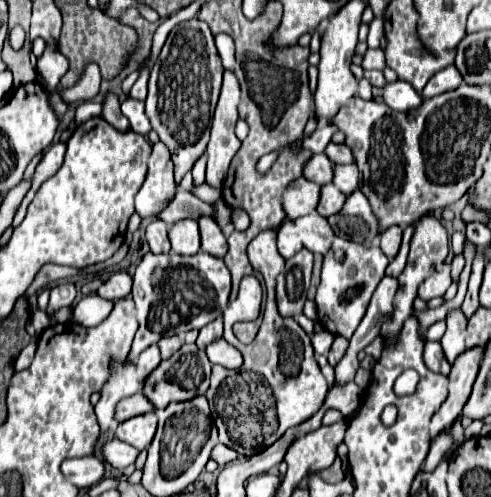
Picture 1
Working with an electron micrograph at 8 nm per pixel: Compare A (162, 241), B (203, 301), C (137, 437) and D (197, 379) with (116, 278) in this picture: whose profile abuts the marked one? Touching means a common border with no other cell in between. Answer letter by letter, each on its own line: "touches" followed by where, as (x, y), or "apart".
A: apart
B: touches (132, 285)
C: apart
D: apart

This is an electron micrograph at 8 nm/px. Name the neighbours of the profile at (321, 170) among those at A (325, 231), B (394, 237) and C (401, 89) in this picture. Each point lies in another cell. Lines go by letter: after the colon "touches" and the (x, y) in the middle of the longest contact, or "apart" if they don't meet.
A: apart
B: apart
C: apart

